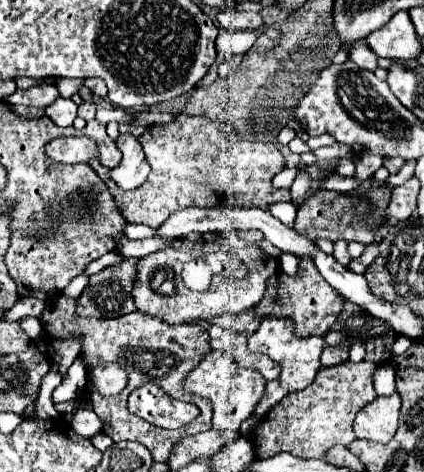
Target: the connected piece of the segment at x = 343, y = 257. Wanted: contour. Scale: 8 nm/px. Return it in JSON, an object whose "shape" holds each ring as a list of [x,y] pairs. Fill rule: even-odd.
{"shape":[[[348,241],[334,243],[334,255],[336,255],[338,263],[350,263],[352,261],[352,257],[350,257],[350,253],[348,253],[346,247],[348,247]]]}

